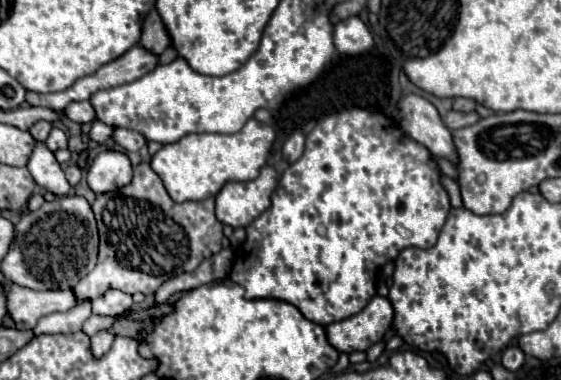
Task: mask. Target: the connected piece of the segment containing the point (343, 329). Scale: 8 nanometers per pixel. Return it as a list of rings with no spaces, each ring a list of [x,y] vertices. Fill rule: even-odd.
[[[375,295],[363,311],[343,321],[335,321],[325,327],[329,343],[343,353],[367,351],[371,345],[383,339],[393,323],[393,305],[387,297]]]

